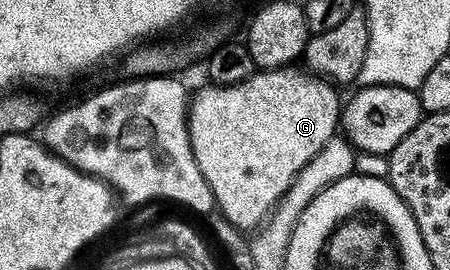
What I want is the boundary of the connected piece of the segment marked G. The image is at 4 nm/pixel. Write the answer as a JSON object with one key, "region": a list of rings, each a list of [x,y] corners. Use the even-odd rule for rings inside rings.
{"region":[[[302,67],[265,68],[257,70],[248,80],[236,84],[208,83],[199,93],[192,95],[187,110],[187,129],[193,146],[193,158],[213,190],[215,208],[240,230],[255,230],[270,216],[275,203],[289,190],[293,178],[337,135],[341,124],[341,99],[336,85],[320,76],[308,74]]]}

